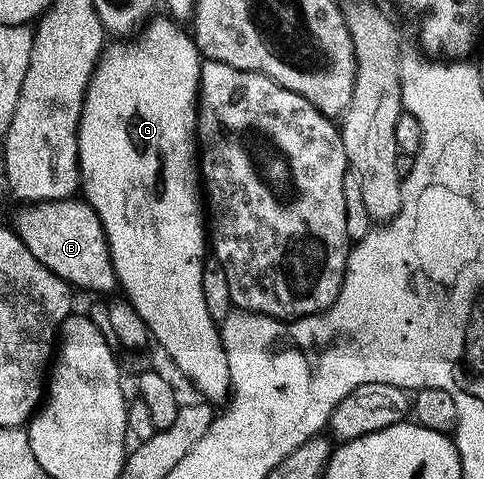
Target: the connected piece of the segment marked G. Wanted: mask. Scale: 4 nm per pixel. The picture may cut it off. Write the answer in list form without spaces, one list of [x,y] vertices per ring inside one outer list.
[[[169,17],[156,18],[141,31],[142,39],[132,43],[127,50],[122,46],[107,45],[102,51],[102,57],[98,59],[97,66],[94,67],[88,96],[82,101],[82,116],[78,119],[80,190],[85,201],[90,203],[90,207],[98,214],[98,219],[102,222],[106,242],[110,246],[110,259],[114,265],[117,285],[120,290],[122,286],[123,292],[127,294],[123,295],[133,306],[134,311],[142,317],[142,323],[146,325],[149,337],[168,350],[168,354],[172,356],[180,372],[203,394],[205,401],[211,404],[219,404],[218,402],[222,401],[225,403],[232,394],[228,356],[224,352],[219,323],[215,322],[208,312],[208,304],[204,304],[204,288],[202,287],[202,264],[208,254],[208,230],[204,225],[204,190],[200,185],[200,150],[196,145],[200,55],[197,46],[194,45],[193,37],[187,31],[185,34]]]

